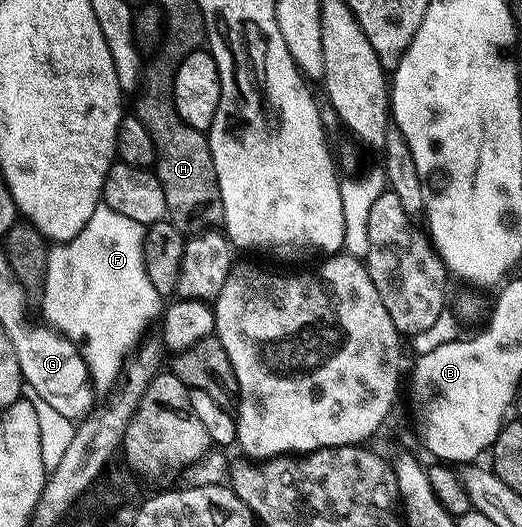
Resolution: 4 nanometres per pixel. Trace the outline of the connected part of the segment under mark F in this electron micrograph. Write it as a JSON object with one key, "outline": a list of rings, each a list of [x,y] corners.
{"outline":[[[100,206],[93,210],[93,218],[89,218],[77,238],[52,243],[47,249],[47,269],[41,293],[46,323],[78,346],[81,358],[85,358],[91,372],[91,383],[99,394],[110,393],[116,387],[128,357],[144,339],[147,323],[161,312],[161,298],[157,290],[153,290],[149,274],[145,274],[144,231],[141,222],[133,222],[133,218],[125,218],[125,214],[119,214],[117,210]]]}

